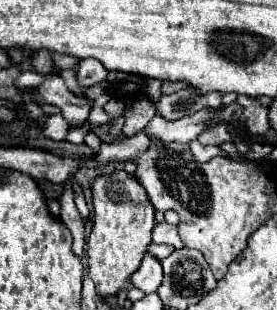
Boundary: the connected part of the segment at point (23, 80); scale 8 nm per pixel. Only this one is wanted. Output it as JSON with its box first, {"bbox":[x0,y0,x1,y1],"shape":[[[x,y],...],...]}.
{"bbox":[16,70,44,90],"shape":[[[22,70],[22,72],[18,74],[18,78],[16,78],[16,86],[18,86],[20,90],[24,90],[26,86],[28,86],[28,88],[30,88],[30,86],[38,86],[40,82],[44,82],[44,78],[38,76],[38,74],[34,74],[34,72],[28,72],[28,70]]]}

